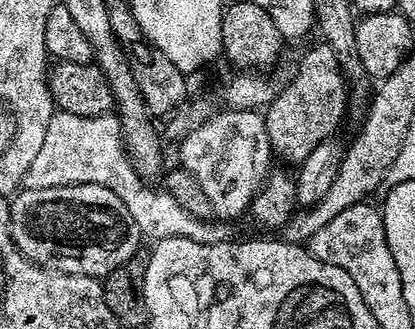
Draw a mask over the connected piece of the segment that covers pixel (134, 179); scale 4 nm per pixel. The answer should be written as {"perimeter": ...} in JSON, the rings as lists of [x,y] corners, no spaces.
{"perimeter":[[[59,111],[53,112],[52,118],[50,119],[50,127],[46,127],[46,139],[42,139],[42,151],[38,151],[38,156],[34,158],[34,163],[30,163],[30,171],[26,171],[24,180],[22,182],[23,188],[25,189],[49,189],[55,185],[101,185],[106,187],[110,191],[114,191],[114,195],[118,195],[118,199],[122,199],[122,203],[126,207],[126,211],[131,215],[133,223],[136,228],[140,230],[141,234],[145,238],[152,237],[156,241],[161,241],[167,237],[189,237],[194,239],[198,243],[222,243],[223,241],[229,240],[230,233],[223,220],[213,219],[210,221],[203,221],[190,215],[188,211],[185,211],[183,207],[178,207],[178,199],[174,199],[172,194],[167,191],[159,191],[155,193],[152,189],[147,189],[145,178],[140,176],[140,172],[137,171],[132,165],[131,159],[128,157],[128,150],[124,147],[124,136],[120,134],[120,119],[119,116],[113,115],[111,112],[104,113],[101,117],[87,117],[86,115],[70,115],[69,113],[61,113]]]}

